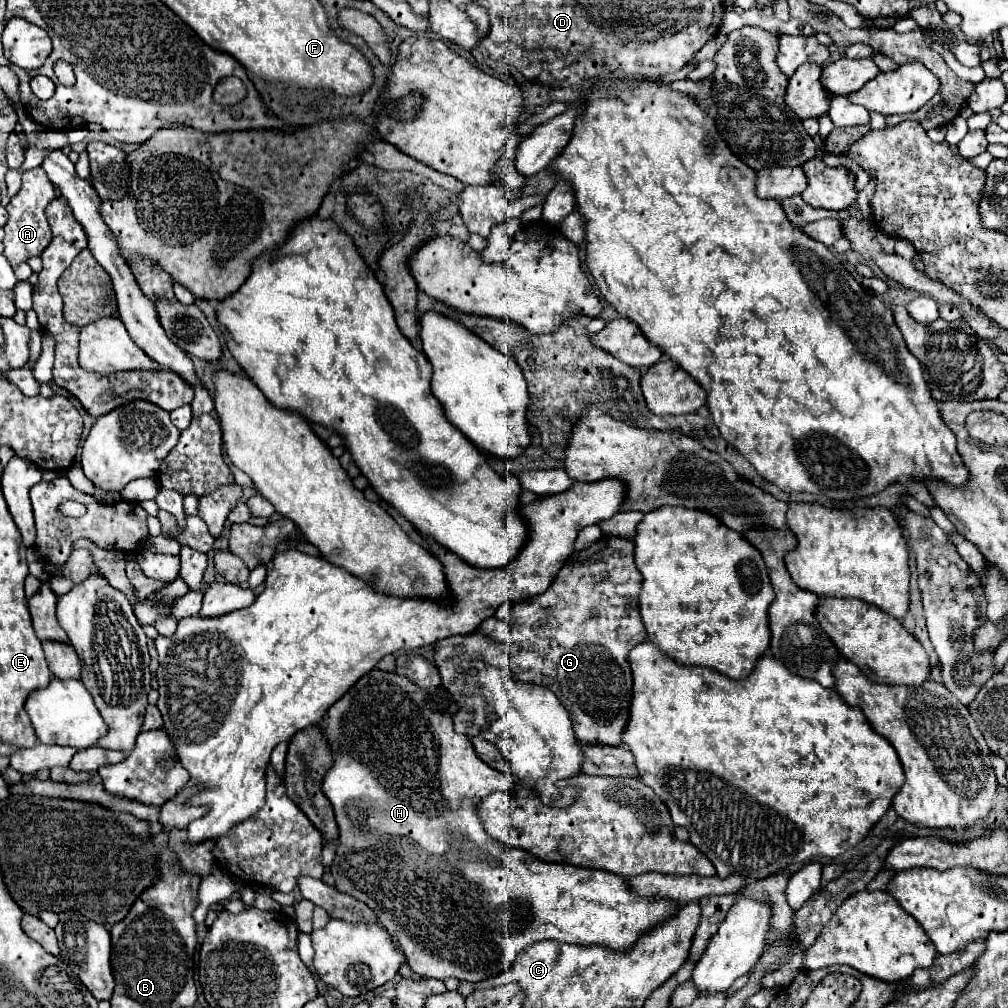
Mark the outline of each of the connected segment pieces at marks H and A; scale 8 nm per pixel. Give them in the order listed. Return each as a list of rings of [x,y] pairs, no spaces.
[[[374,668],[372,672],[362,676],[328,710],[328,714],[320,722],[328,742],[332,746],[334,758],[336,758],[334,766],[328,770],[328,774],[324,776],[324,782],[322,782],[322,790],[334,806],[336,822],[338,822],[338,828],[340,828],[340,846],[338,846],[336,858],[330,866],[330,872],[336,880],[336,888],[340,892],[350,894],[356,900],[368,904],[376,912],[378,920],[388,930],[388,934],[400,942],[400,946],[402,946],[402,950],[408,958],[408,964],[416,974],[426,976],[426,978],[438,978],[438,980],[446,980],[446,978],[454,976],[458,980],[480,982],[480,980],[486,980],[490,976],[498,976],[500,972],[508,970],[514,964],[514,958],[524,948],[528,948],[528,944],[538,942],[538,936],[552,936],[552,940],[580,944],[580,946],[598,944],[598,946],[606,946],[612,952],[628,952],[642,934],[646,934],[656,924],[660,924],[660,922],[664,922],[670,916],[676,914],[676,910],[680,906],[670,902],[670,900],[664,900],[664,898],[650,898],[650,900],[648,898],[636,898],[636,894],[632,890],[628,890],[628,884],[624,882],[622,876],[610,874],[606,870],[548,864],[548,862],[542,862],[542,860],[530,856],[524,850],[512,848],[508,844],[502,844],[500,840],[490,838],[486,834],[484,826],[482,826],[482,820],[476,814],[476,806],[484,796],[488,796],[496,790],[510,792],[514,782],[508,774],[498,772],[498,770],[490,768],[488,764],[484,764],[476,756],[468,736],[454,732],[454,728],[452,728],[454,712],[456,712],[456,702],[454,702],[452,696],[448,696],[446,690],[442,690],[442,688],[432,690],[432,692],[422,690],[420,686],[416,686],[414,682],[410,682],[404,676],[398,676],[398,674],[392,674],[392,672],[382,672],[382,670]]]
[[[41,166],[26,170],[22,176],[22,188],[20,192],[10,200],[10,204],[6,206],[8,210],[8,224],[4,226],[6,236],[4,236],[4,256],[8,258],[8,262],[12,266],[18,266],[22,262],[26,262],[30,256],[38,256],[42,254],[42,250],[50,244],[52,240],[52,232],[50,226],[46,222],[46,214],[44,208],[48,202],[52,202],[54,196],[54,186],[52,182],[48,182],[48,176],[44,174]]]

